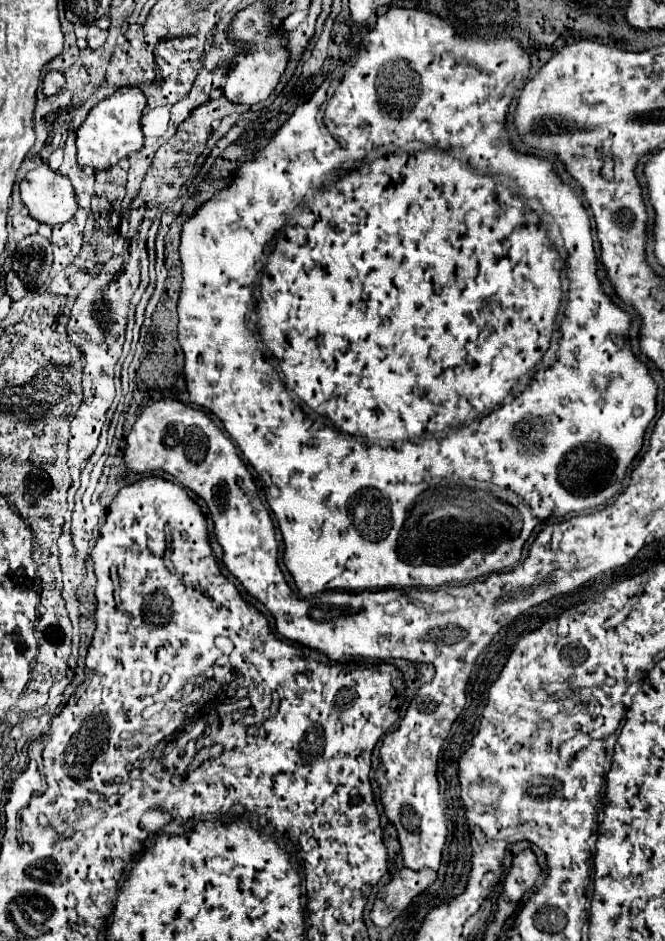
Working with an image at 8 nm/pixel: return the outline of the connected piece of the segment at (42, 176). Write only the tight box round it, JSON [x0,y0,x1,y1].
[20,165,78,227]

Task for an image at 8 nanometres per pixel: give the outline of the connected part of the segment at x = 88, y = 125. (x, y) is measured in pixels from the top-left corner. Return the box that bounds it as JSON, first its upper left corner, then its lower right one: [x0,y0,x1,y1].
[78,87,146,171]

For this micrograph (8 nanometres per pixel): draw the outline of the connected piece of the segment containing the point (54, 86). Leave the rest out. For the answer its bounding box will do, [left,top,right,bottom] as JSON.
[44,71,66,95]

